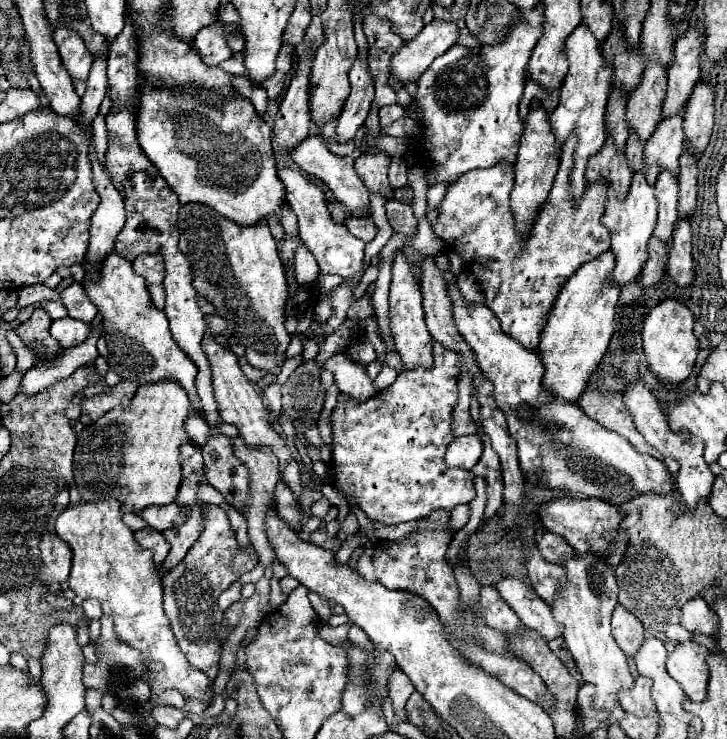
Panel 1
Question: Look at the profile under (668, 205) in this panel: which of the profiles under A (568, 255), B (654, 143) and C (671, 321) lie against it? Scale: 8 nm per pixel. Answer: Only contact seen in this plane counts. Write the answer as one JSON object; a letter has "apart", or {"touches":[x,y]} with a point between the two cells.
{"A":"apart","B":{"touches":[670,171]},"C":"apart"}

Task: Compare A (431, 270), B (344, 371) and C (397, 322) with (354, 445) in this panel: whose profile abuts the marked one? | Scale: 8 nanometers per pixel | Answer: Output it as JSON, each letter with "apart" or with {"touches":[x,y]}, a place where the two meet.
{"A":{"touches":[452,350]},"B":{"touches":[364,400]},"C":{"touches":[425,366]}}

